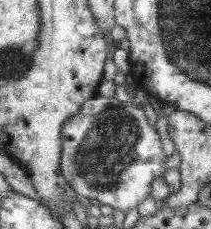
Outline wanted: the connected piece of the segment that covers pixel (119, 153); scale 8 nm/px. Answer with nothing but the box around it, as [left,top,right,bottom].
[60,95,169,213]

